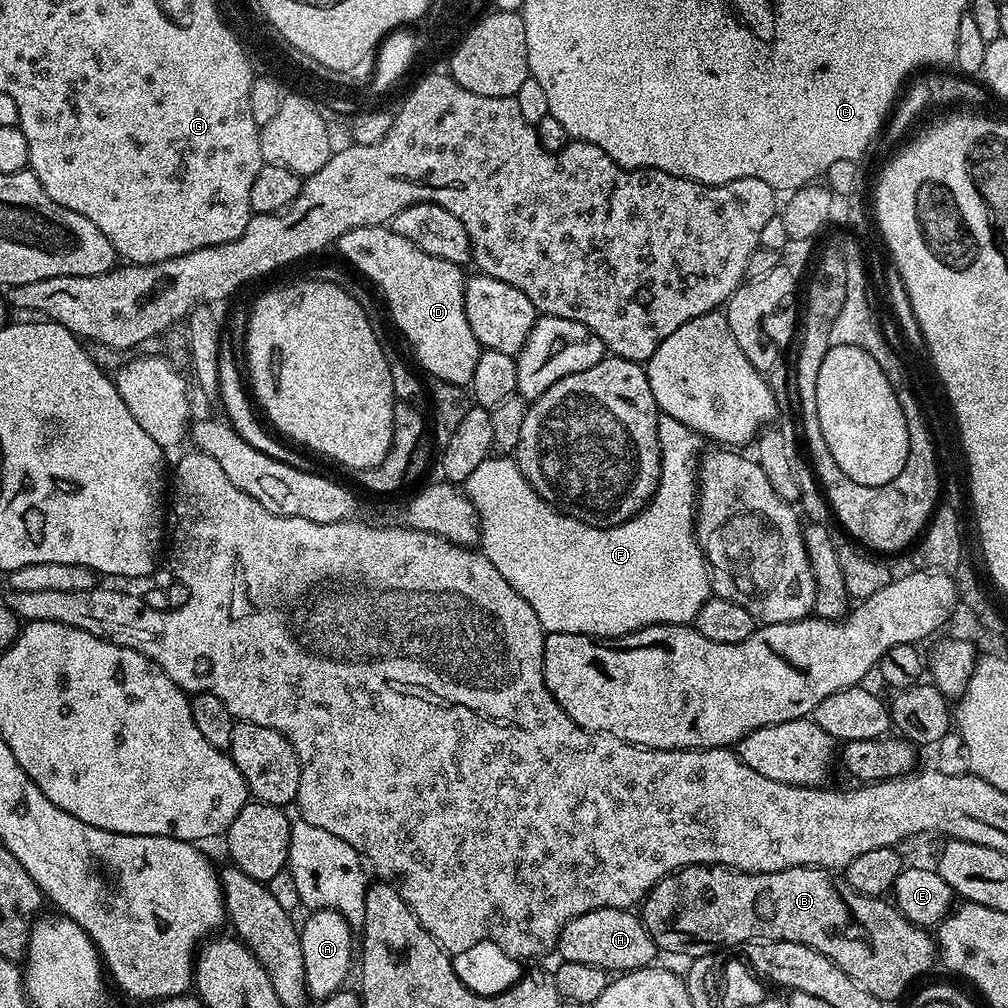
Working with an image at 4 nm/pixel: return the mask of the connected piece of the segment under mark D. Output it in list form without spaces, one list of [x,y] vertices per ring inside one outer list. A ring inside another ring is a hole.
[[[379,224],[346,230],[334,248],[361,272],[359,275],[365,281],[373,280],[380,287],[397,330],[408,339],[417,362],[429,372],[429,377],[461,386],[471,385],[482,349],[478,338],[474,338],[474,330],[470,330],[464,309],[465,269],[446,262],[446,258],[426,254],[426,250],[414,246],[414,242],[402,238],[402,234]]]

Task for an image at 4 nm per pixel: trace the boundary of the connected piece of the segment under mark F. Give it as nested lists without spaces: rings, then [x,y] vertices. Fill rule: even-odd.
[[[661,415],[658,422],[658,438],[660,439],[660,476],[656,479],[656,493],[648,501],[648,507],[644,508],[637,516],[631,516],[626,522],[615,524],[613,528],[598,528],[594,524],[584,524],[575,520],[567,512],[557,511],[553,505],[547,504],[544,499],[532,489],[526,482],[524,470],[517,464],[515,459],[504,454],[493,454],[466,478],[462,485],[462,491],[474,506],[476,516],[480,519],[479,547],[484,557],[492,563],[494,570],[530,602],[534,614],[538,614],[538,622],[544,627],[545,633],[569,632],[570,634],[582,634],[583,636],[595,636],[597,638],[611,638],[614,636],[625,636],[636,632],[640,628],[649,628],[655,624],[687,624],[691,625],[696,619],[698,610],[702,610],[704,603],[710,599],[710,569],[704,559],[703,552],[698,550],[696,534],[694,531],[694,513],[698,499],[698,457],[701,455],[701,437],[690,431],[685,424],[674,418]]]

